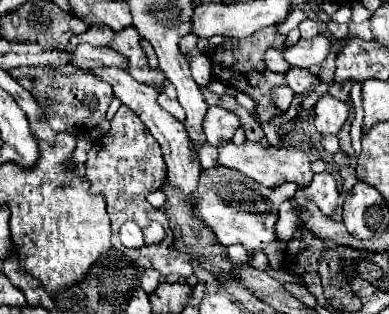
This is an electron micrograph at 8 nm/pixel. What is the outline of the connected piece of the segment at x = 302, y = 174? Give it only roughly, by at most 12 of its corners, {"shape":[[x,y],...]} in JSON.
{"shape":[[222,140],[218,162],[262,186],[312,180],[298,148]]}

